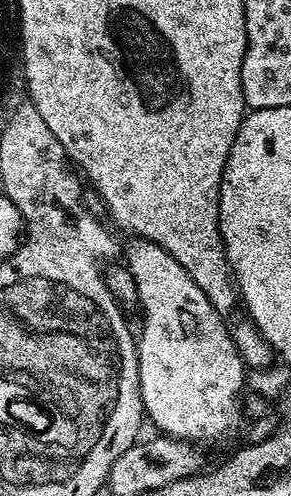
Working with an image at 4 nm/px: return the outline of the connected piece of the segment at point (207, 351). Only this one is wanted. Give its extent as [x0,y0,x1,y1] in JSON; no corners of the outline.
[125,238,245,442]

